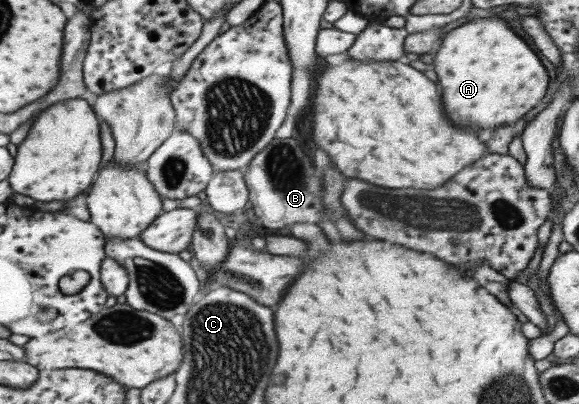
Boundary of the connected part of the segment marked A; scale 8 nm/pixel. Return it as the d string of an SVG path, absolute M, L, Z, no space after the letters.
M477 16L448 31L430 67L438 76L438 86L442 86L448 118L462 126L496 128L512 124L536 106L548 84L536 54L498 17Z

